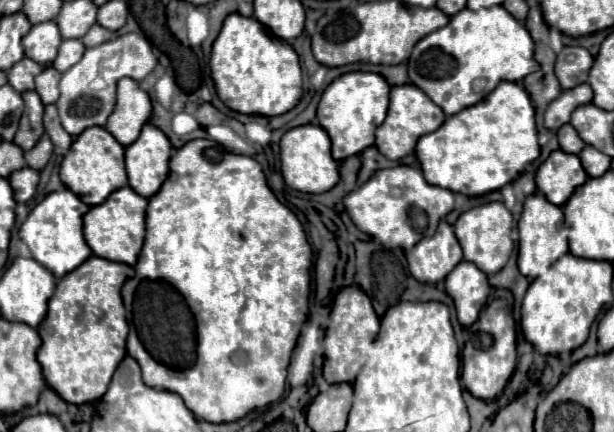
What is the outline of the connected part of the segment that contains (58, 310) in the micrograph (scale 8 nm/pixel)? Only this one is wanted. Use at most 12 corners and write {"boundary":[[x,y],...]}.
{"boundary":[[92,255],[58,281],[38,327],[46,383],[84,405],[126,357],[120,289]]}

